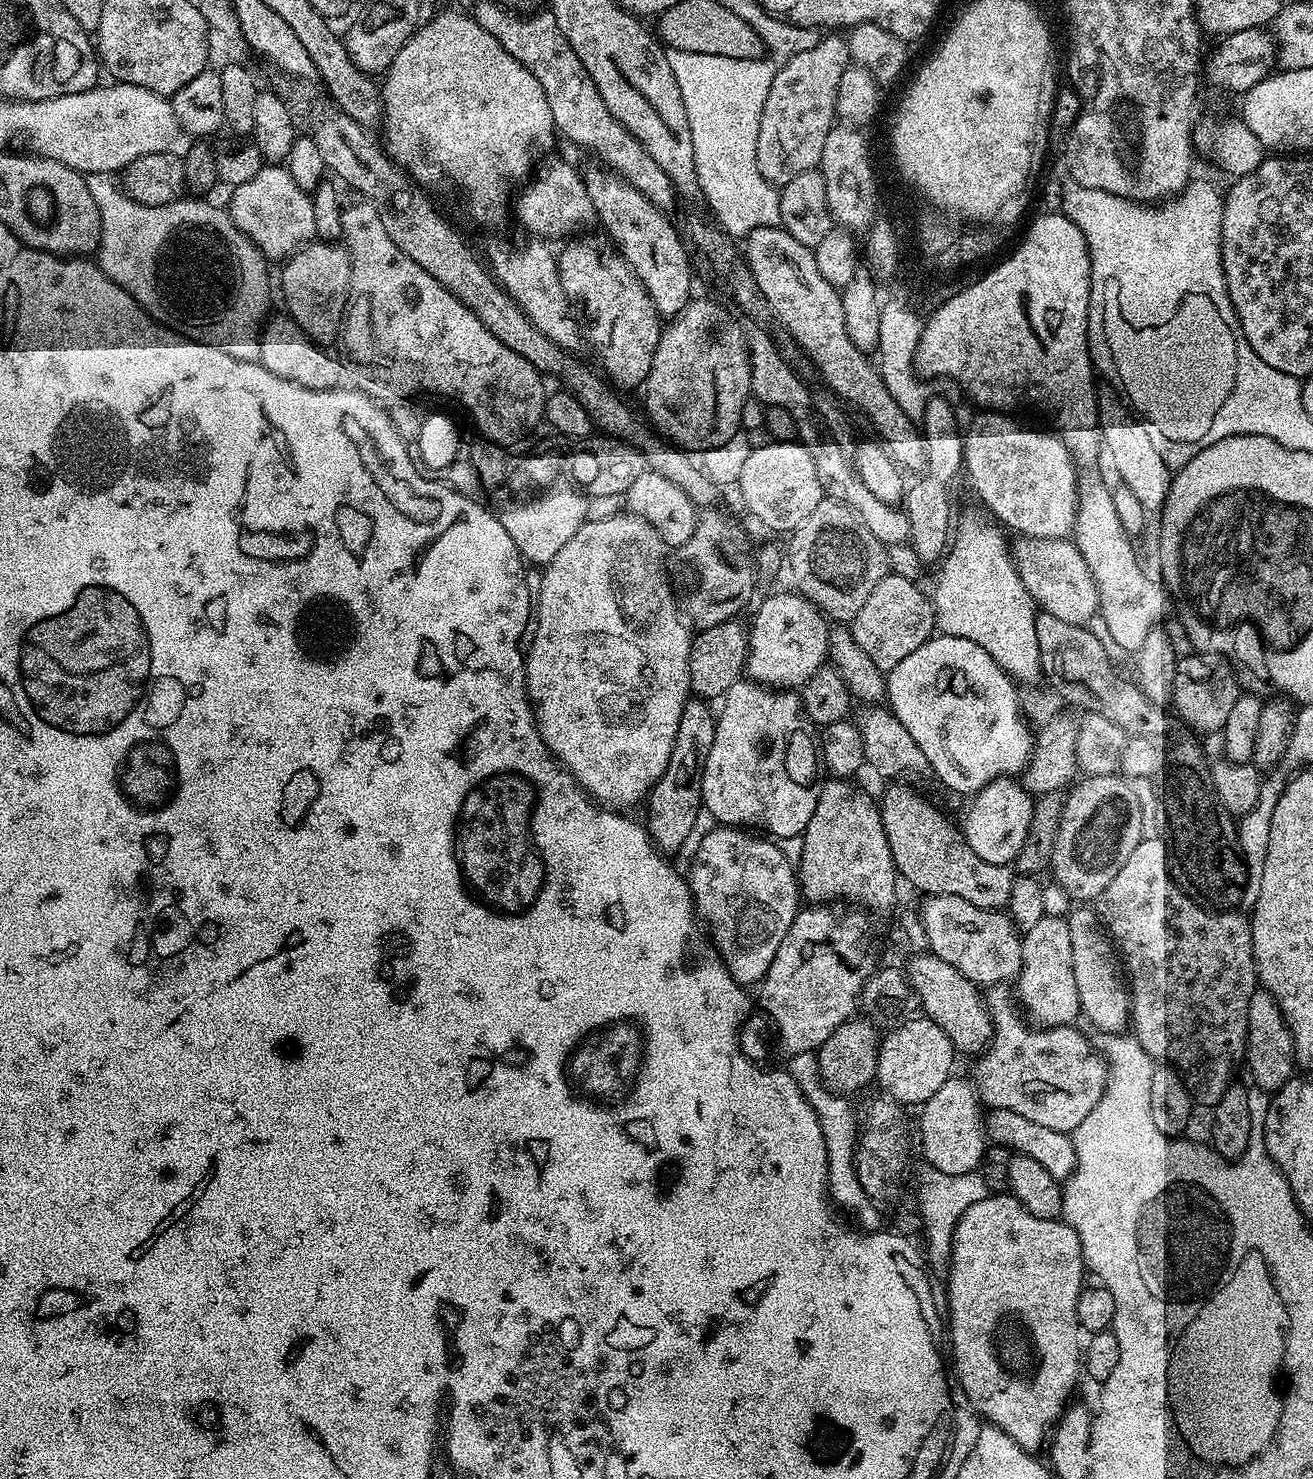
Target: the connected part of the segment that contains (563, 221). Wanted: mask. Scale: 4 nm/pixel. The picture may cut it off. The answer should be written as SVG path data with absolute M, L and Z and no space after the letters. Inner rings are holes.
M551 160L535 173L531 181L533 184L514 200L516 216L520 219L521 226L528 231L525 233L548 242L560 240L563 236L575 237L585 231L583 228L588 223L596 220L596 211L590 202L590 194L586 194L583 175L579 171L576 173L564 160Z

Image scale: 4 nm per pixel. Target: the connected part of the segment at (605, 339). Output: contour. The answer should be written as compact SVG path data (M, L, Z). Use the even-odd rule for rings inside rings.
M588 235L569 241L567 243L569 245L558 252L562 290L578 309L583 339L587 347L589 344L593 354L600 359L605 372L603 375L610 381L611 387L616 390L618 388L639 389L650 374L650 366L654 362L654 354L662 331L662 318L654 304L650 302L649 295L644 290L644 284L632 273L632 267L621 258L615 247L610 246L607 239L595 240Z

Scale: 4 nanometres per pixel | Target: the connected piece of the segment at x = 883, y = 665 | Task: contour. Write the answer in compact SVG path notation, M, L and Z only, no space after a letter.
M889 574L866 598L862 610L850 621L854 642L866 650L870 662L882 673L891 672L904 658L910 658L914 650L931 640L937 631L935 610L931 599L920 593L920 584L904 577Z

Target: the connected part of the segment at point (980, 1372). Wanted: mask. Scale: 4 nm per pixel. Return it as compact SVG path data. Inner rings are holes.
M990 1194L982 1201L970 1206L961 1214L961 1218L953 1231L952 1258L946 1273L946 1280L948 1280L946 1324L949 1329L952 1327L952 1356L950 1352L950 1360L954 1365L955 1379L981 1417L987 1423L997 1424L1006 1435L1014 1438L1014 1442L1018 1442L1018 1446L1022 1446L1027 1452L1035 1453L1036 1448L1043 1446L1044 1439L1046 1439L1046 1444L1050 1433L1056 1427L1057 1420L1060 1419L1060 1415L1064 1413L1065 1407L1069 1403L1068 1395L1071 1394L1072 1387L1075 1386L1080 1372L1082 1376L1082 1329L1078 1322L1076 1307L1078 1306L1080 1289L1086 1284L1086 1279L1084 1280L1086 1265L1082 1254L1082 1242L1076 1231L1066 1221L1062 1218L1051 1220L1030 1214L1024 1209L1022 1202L1016 1200L1015 1196L1003 1195Z

